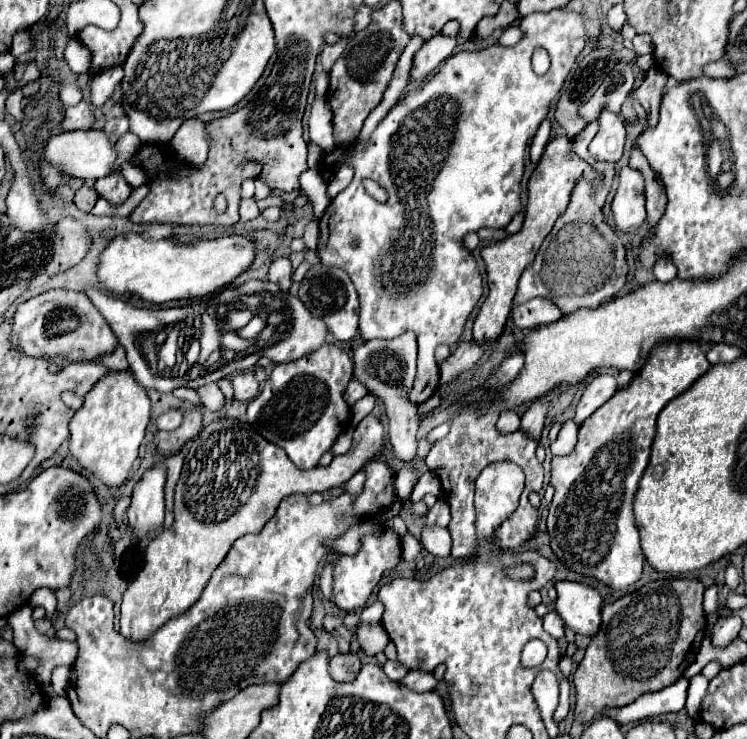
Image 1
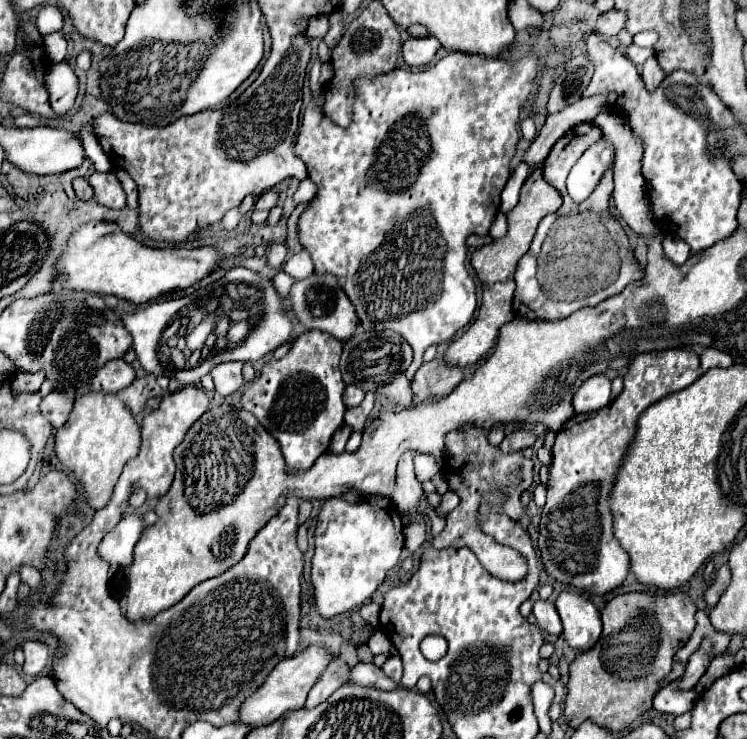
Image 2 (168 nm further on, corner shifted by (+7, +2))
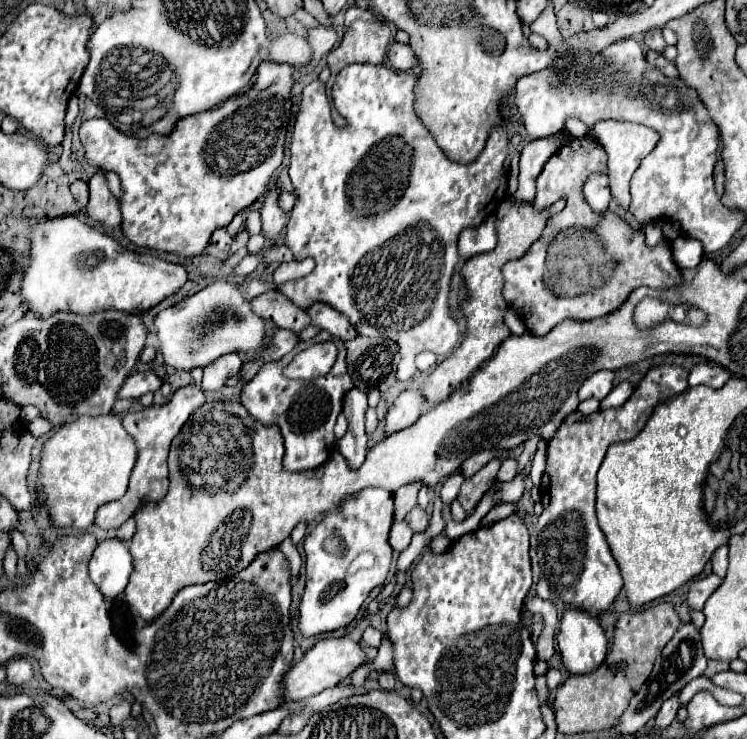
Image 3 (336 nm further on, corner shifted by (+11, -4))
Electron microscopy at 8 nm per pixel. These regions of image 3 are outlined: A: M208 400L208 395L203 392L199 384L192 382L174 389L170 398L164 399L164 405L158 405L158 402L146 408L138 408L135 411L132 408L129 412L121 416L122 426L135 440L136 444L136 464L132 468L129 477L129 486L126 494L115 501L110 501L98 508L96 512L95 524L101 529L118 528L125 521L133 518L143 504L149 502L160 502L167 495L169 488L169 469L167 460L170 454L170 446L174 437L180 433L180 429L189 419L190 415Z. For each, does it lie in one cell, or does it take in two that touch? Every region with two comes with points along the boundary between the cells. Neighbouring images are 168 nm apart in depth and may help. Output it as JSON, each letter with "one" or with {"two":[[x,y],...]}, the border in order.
{"A":"one"}

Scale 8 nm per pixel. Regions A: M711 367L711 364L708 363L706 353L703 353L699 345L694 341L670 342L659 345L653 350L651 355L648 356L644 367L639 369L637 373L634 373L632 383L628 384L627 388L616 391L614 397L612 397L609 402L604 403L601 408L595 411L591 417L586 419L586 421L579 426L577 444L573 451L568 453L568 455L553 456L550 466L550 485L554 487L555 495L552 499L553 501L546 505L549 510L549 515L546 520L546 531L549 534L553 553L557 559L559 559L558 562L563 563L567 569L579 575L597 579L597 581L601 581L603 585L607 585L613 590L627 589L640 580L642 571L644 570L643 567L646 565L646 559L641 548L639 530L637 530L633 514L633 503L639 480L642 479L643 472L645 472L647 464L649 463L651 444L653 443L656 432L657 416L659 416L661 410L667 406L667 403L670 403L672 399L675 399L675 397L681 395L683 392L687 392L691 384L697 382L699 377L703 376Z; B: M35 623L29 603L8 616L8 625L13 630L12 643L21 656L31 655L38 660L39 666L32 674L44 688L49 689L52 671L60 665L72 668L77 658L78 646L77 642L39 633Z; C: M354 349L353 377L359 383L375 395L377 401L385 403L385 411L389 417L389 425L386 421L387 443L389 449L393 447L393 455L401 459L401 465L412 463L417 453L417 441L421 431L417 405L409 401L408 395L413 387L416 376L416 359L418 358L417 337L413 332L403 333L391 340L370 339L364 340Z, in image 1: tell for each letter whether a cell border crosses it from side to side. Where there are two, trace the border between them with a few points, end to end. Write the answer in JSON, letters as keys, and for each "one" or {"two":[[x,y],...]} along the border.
{"A":"one","B":"one","C":"one"}

